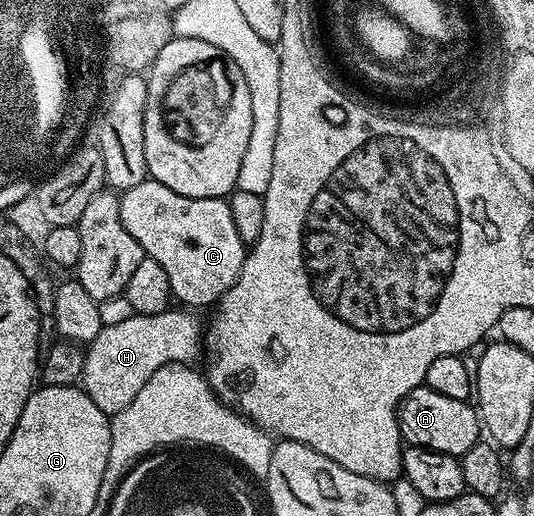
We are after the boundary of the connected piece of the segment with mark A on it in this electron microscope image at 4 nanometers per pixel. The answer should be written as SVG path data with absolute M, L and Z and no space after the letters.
M425 383L417 386L399 404L399 434L407 445L420 445L445 455L461 458L481 440L481 422L470 400L448 399Z

